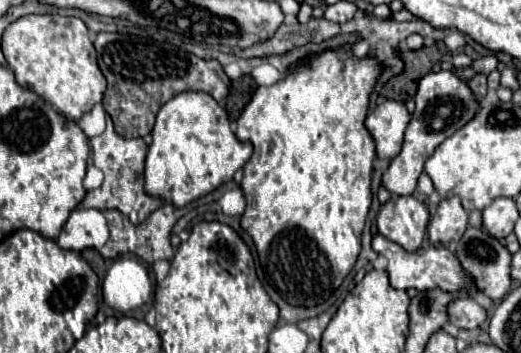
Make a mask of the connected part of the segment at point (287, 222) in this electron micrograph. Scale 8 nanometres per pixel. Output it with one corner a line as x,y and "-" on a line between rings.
343,45
339,49
329,49
329,51
321,51
321,53
311,53
307,57
307,61
303,63
303,67
305,69
295,67
293,71
289,71
283,77
283,81
277,81
275,85
269,85
269,87
259,87
253,93
249,105
237,119
237,137
241,141
253,143
253,155
243,167
243,181
241,181
241,189
247,199
247,209
241,217
241,227
253,237
253,241
257,245
259,261
265,271
267,283
287,303
311,307
311,305
325,301
343,283
345,275
351,271
351,267
355,265
359,251
361,251
361,233
363,233
365,219
367,219
369,205
371,205
371,169
373,169
373,159
375,159
375,143
373,143
371,133
365,127
365,119
367,119
367,111
369,111
369,97
375,89
377,77
383,73
385,67
375,59
375,55
363,55
363,57
353,55
351,45

